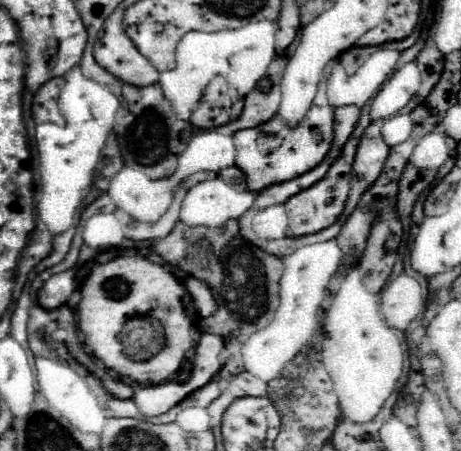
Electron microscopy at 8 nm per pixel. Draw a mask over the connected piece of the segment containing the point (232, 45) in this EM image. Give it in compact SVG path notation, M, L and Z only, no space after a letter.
M270 21L250 23L234 31L186 33L176 47L176 67L170 71L162 71L160 74L158 72L158 81L156 81L159 83L160 78L162 93L170 101L172 111L179 119L189 121L192 111L198 109L202 95L214 75L222 75L230 83L230 87L234 87L238 93L248 95L256 87L256 83L266 75L270 59L276 55L274 33L276 33L276 23Z

